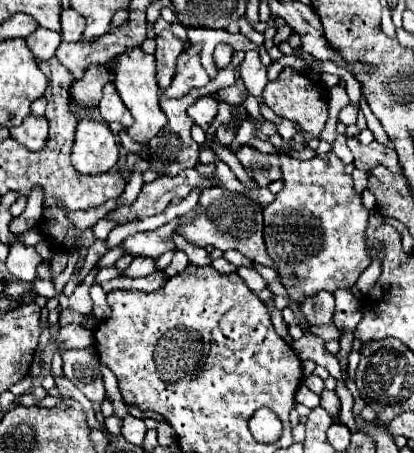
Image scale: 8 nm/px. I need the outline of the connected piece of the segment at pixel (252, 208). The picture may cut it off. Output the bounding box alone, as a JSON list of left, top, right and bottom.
[178,188,270,266]

